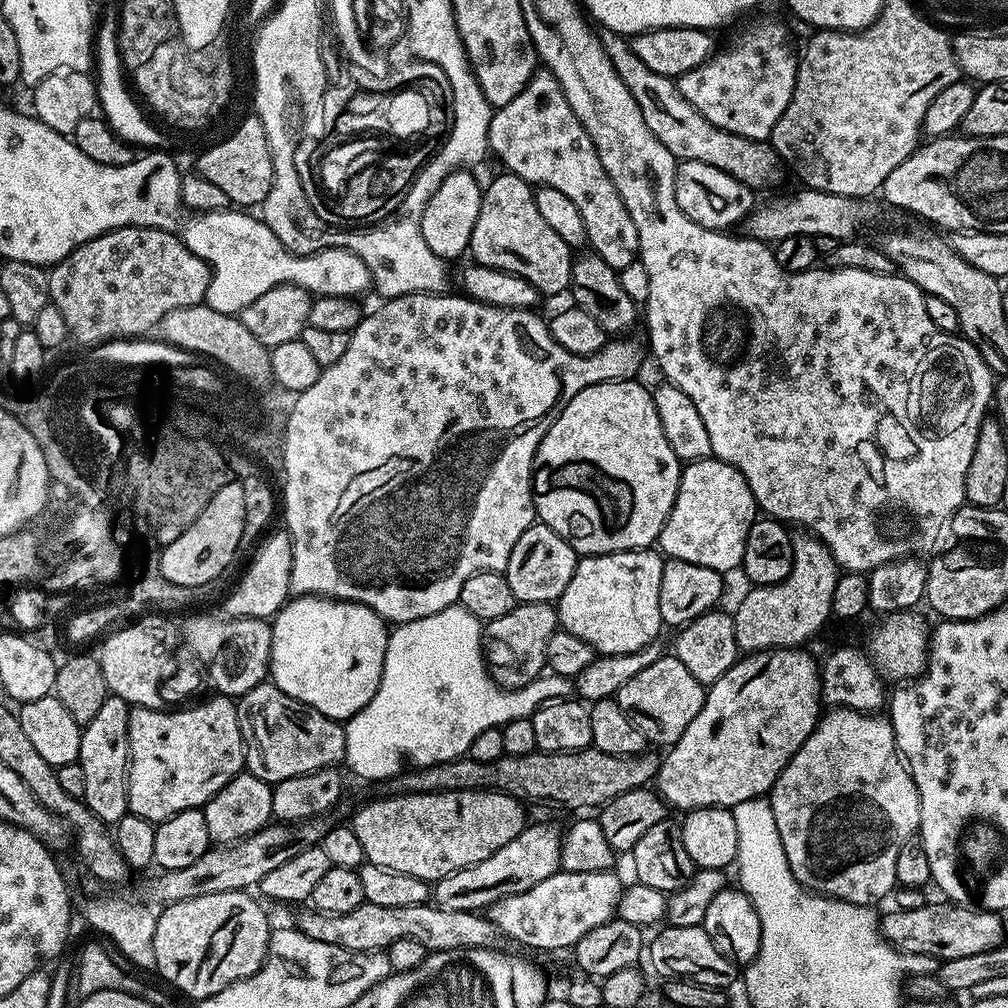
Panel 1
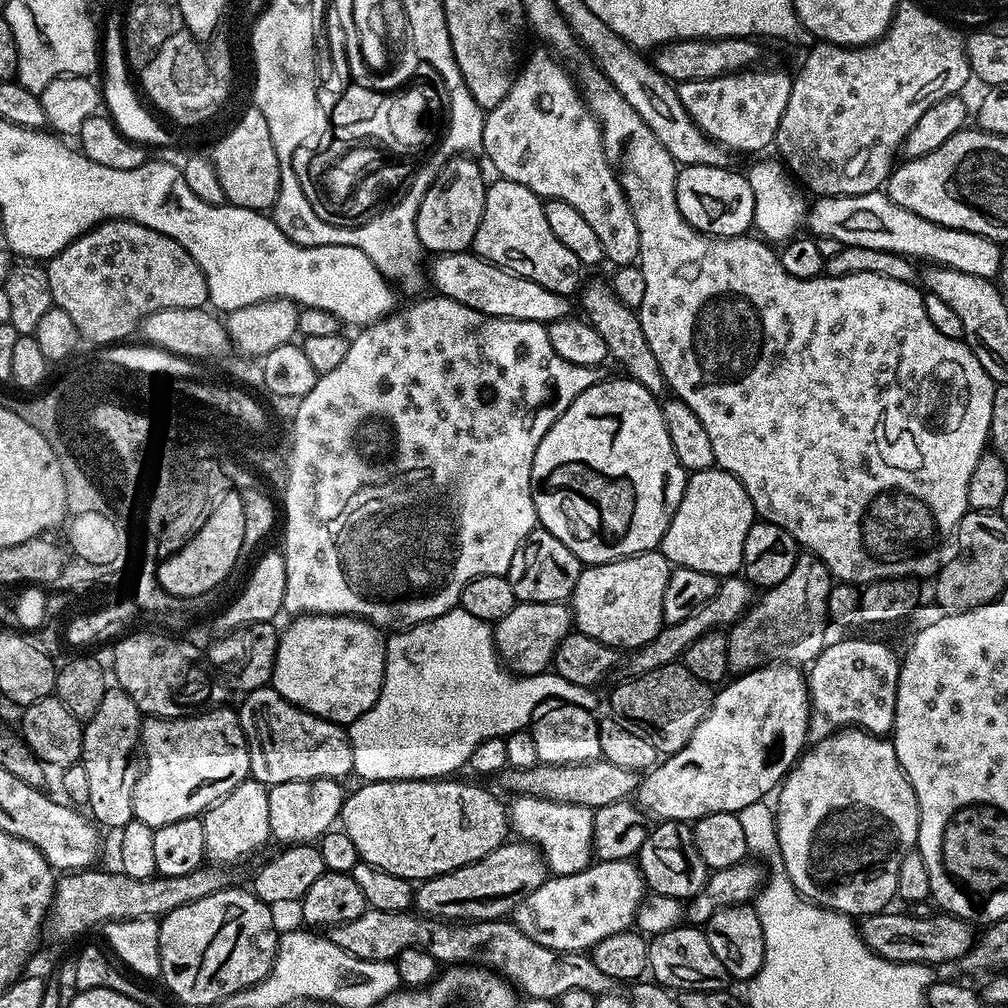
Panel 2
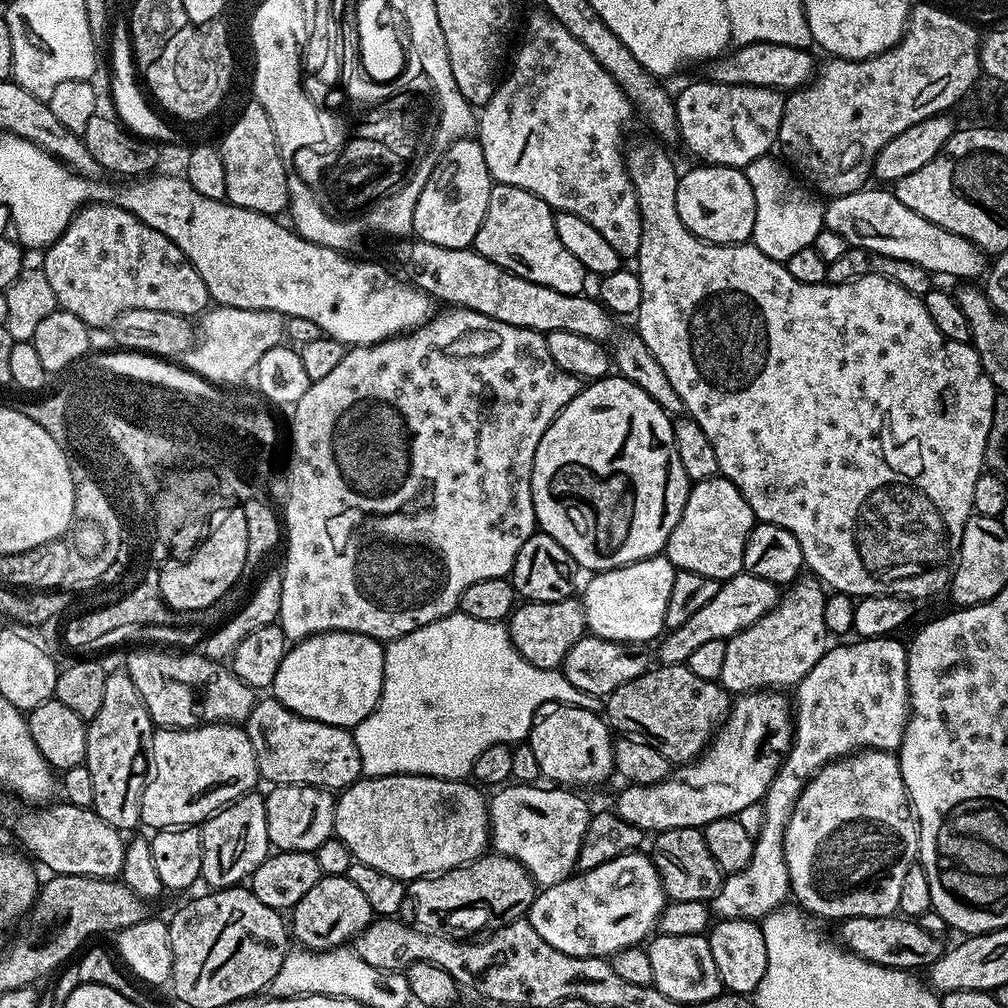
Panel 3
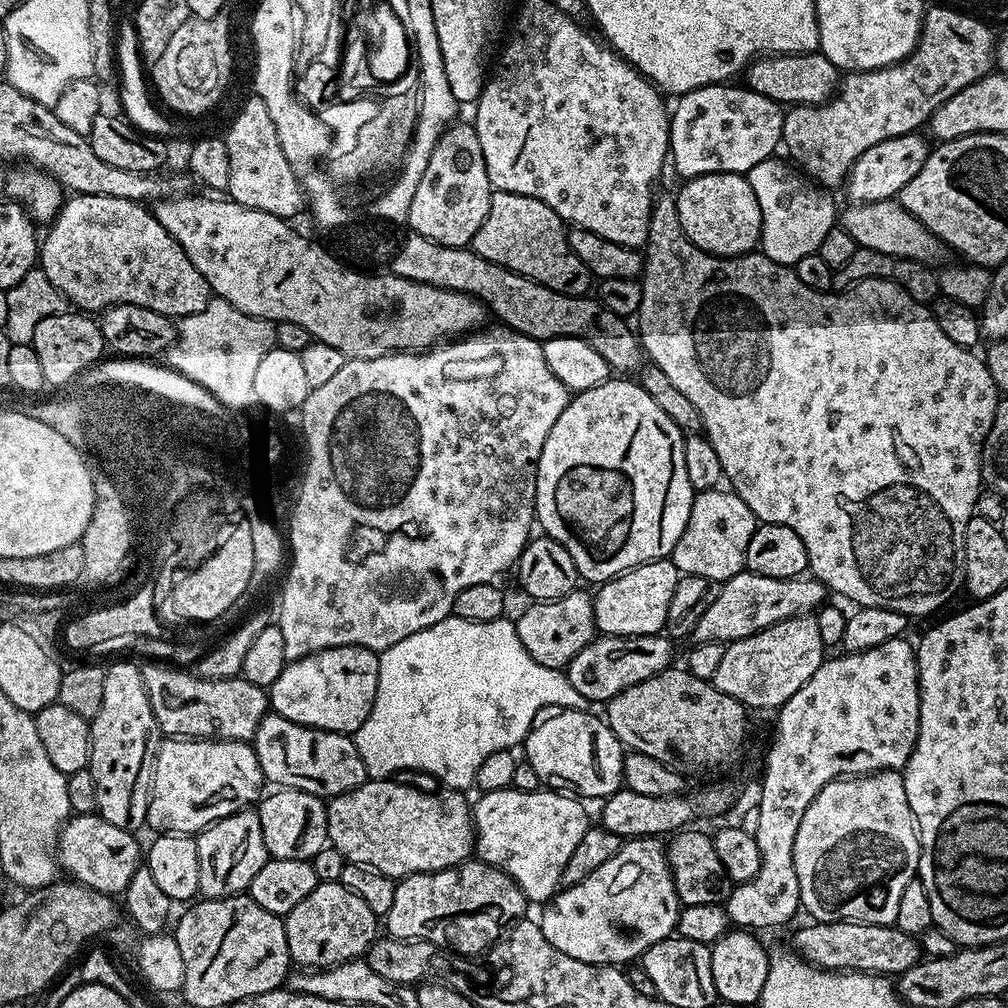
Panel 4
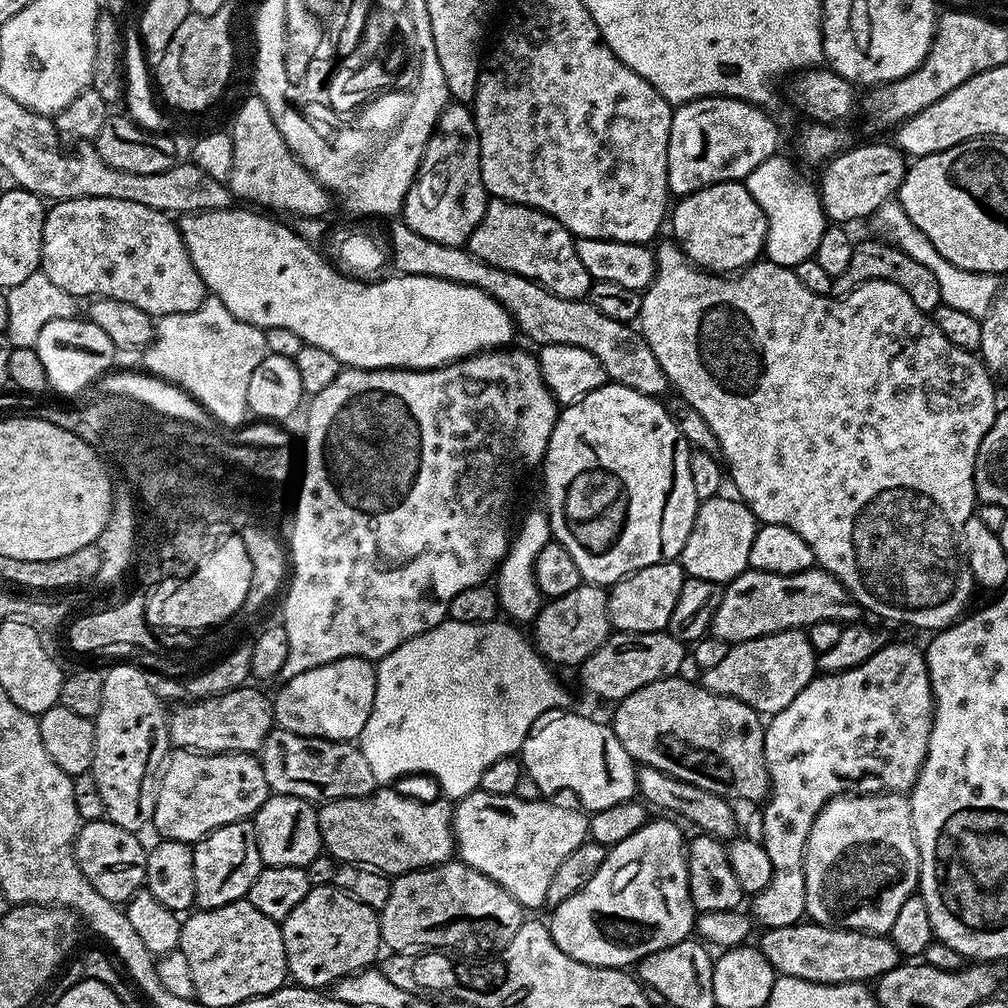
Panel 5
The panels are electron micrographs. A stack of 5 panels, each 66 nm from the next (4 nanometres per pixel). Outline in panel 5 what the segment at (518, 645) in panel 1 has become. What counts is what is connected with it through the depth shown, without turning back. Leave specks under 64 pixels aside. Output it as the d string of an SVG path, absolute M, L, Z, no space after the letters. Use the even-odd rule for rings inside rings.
M582 582L577 588L570 590L570 594L551 597L541 607L530 628L536 651L552 666L580 665L586 658L590 658L590 654L594 654L594 650L598 650L598 646L602 646L602 642L608 640L612 631L612 623L608 617L607 591L601 585L587 582Z

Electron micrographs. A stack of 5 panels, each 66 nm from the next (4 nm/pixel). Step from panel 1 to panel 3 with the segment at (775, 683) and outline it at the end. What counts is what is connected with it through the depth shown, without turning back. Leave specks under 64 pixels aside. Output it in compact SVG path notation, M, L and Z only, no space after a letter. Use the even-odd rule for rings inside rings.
M757 690L737 695L731 701L728 716L712 737L707 748L695 760L681 764L660 784L628 784L616 796L614 811L630 822L641 833L655 834L679 828L703 829L710 822L727 816L739 817L742 810L751 804L760 804L768 793L770 782L778 774L792 745L794 708L783 691Z

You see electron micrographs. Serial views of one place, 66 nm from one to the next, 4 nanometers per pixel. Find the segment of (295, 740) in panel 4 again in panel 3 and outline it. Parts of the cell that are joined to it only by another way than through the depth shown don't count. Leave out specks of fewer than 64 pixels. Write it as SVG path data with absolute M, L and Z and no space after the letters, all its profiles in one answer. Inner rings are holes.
M257 699L246 731L254 746L260 775L269 780L269 785L312 784L316 788L343 790L361 779L364 767L355 735L349 729L302 718L276 699L267 699Z

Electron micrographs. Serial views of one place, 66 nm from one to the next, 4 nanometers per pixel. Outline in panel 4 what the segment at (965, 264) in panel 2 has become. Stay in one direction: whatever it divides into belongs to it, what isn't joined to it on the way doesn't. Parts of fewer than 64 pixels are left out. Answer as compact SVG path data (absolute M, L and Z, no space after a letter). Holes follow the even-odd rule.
M895 199L879 200L869 204L847 205L849 208L839 213L838 224L854 238L854 242L862 248L878 250L891 256L905 256L911 260L932 262L932 259L942 251L942 245L921 220L915 220L910 213Z

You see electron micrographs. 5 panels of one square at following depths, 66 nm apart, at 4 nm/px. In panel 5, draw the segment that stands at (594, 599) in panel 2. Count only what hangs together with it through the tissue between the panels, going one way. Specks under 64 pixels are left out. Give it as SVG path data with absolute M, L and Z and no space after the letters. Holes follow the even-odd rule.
M664 560L661 564L646 566L624 576L607 589L608 617L617 632L662 632L670 622L670 614L678 603L678 594L686 579L684 568L678 563Z

